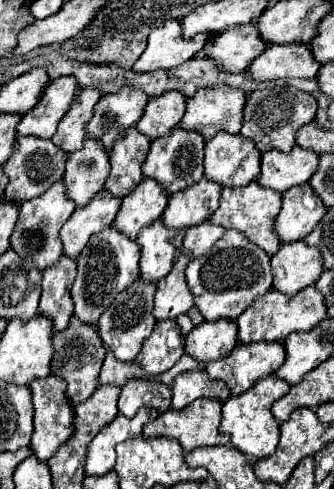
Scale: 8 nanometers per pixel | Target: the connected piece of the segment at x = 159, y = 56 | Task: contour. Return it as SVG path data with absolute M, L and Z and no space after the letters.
M170 19L148 35L148 47L134 63L132 71L152 73L156 69L170 69L182 65L184 61L192 59L198 51L202 51L206 39L208 35L200 33L194 39L184 41L180 33L180 21Z

